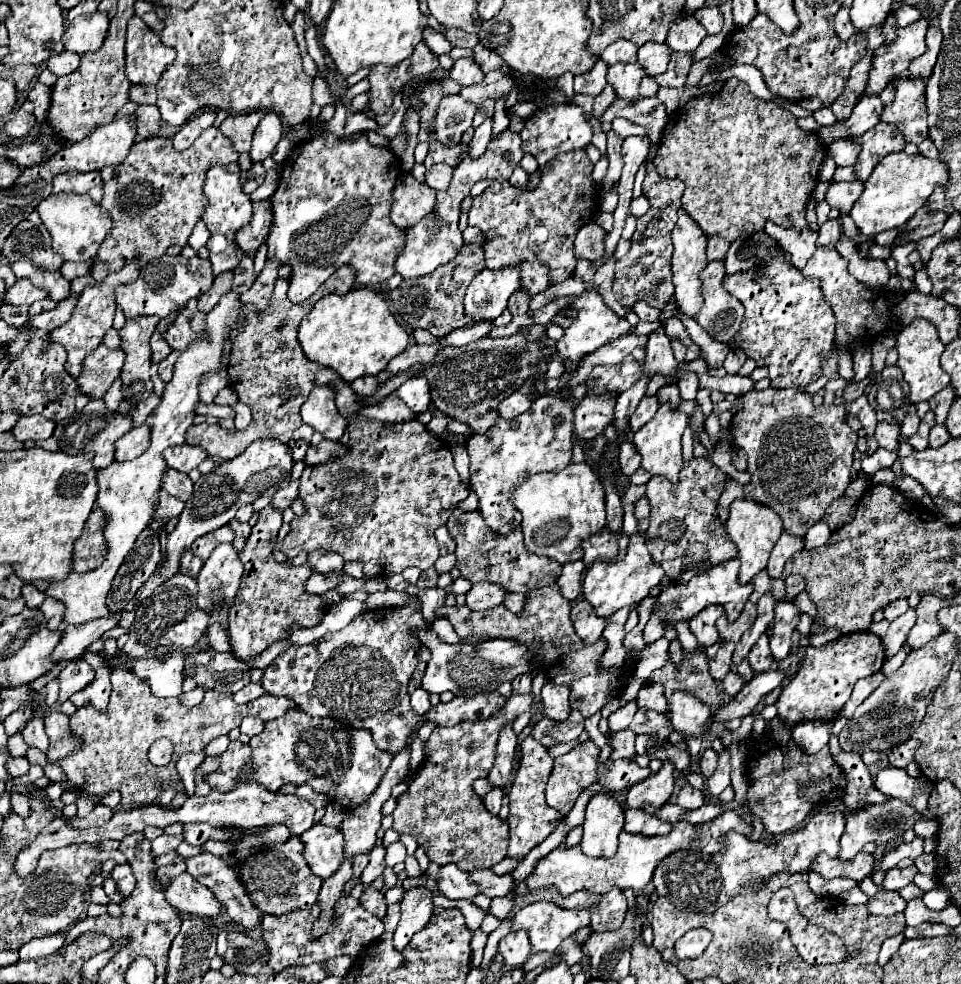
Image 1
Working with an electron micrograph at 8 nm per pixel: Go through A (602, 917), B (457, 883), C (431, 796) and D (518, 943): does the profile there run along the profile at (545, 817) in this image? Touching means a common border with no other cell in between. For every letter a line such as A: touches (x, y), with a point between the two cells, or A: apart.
A: apart
B: apart
C: touches (508, 837)
D: apart

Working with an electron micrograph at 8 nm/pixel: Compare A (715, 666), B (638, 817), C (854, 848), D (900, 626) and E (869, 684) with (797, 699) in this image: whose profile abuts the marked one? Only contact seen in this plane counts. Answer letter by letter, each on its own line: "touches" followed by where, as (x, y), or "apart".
A: apart
B: apart
C: apart
D: touches (883, 648)
E: touches (852, 689)

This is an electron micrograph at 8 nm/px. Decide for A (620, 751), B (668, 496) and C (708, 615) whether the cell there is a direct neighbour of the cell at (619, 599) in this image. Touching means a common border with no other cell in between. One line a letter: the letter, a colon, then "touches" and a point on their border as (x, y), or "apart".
A: apart
B: touches (652, 556)
C: apart

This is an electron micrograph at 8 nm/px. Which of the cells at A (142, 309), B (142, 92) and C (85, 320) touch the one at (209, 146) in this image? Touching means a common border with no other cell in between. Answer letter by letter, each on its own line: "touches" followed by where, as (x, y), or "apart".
A: touches (152, 260)
B: apart
C: touches (120, 270)

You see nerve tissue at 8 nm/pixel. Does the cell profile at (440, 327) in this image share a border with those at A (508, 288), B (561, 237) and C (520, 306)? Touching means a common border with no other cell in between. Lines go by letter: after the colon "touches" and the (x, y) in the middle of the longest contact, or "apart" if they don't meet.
A: touches (465, 295)
B: touches (484, 256)
C: apart

